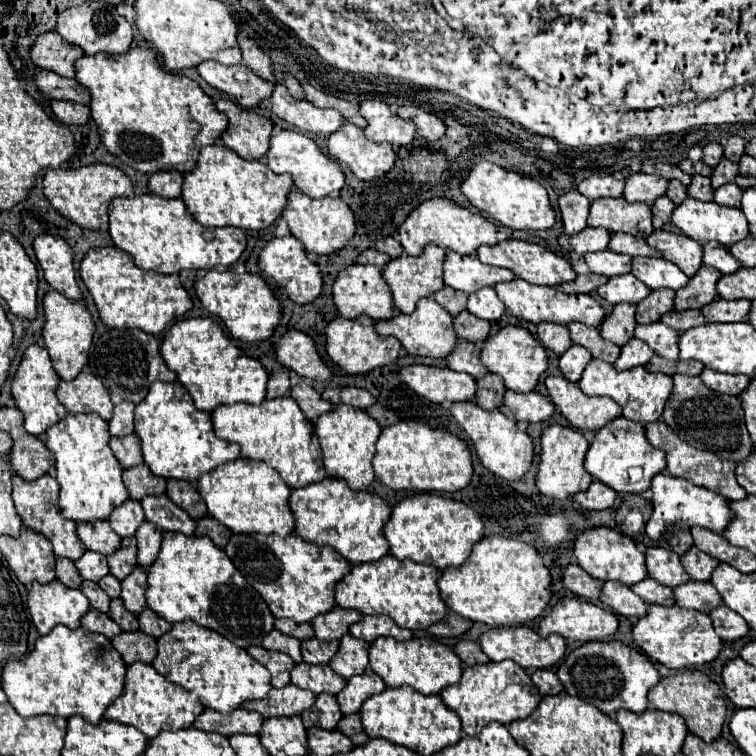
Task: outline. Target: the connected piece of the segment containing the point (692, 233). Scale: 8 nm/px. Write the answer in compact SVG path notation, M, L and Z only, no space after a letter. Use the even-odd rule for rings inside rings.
M687 197L675 207L671 223L699 243L719 241L729 247L749 235L747 219L739 207L721 207L713 201L703 203L693 197Z

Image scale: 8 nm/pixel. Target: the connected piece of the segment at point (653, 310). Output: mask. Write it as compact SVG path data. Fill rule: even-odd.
M655 289L651 291L643 301L635 305L635 319L637 323L653 323L659 321L659 317L667 311L673 311L673 289Z

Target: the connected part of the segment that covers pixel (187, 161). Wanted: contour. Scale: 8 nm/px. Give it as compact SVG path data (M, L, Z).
M133 47L123 55L113 55L105 51L89 57L85 55L79 61L75 61L75 79L91 93L89 101L91 119L97 125L97 133L105 149L117 159L121 159L125 165L141 173L155 171L185 173L187 169L193 169L199 147L215 143L215 139L219 139L219 133L223 133L227 127L227 117L215 109L213 99L207 97L195 81L163 71L161 65L157 63L153 49Z

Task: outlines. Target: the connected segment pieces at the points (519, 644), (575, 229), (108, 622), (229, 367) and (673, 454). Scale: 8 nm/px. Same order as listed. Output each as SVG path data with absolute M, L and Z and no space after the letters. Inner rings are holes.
M517 625L517 627L493 627L489 631L485 631L479 637L479 645L483 649L483 653L491 659L491 661L503 661L503 659L513 659L517 665L521 667L551 667L555 663L559 663L559 659L565 655L565 639L561 635L549 635L547 639L541 639L533 629L525 627L525 625Z
M575 189L559 197L559 213L563 219L563 231L567 235L575 235L587 227L587 215L589 215L591 201L577 193Z
M89 609L89 611L83 615L81 625L83 625L85 629L89 629L89 631L103 633L103 635L109 637L109 639L115 637L117 633L121 633L121 627L119 627L113 619L109 619L105 613L97 611L97 609Z
M195 317L195 319L181 319L175 321L169 331L165 333L161 341L161 357L165 365L177 373L177 381L189 391L193 397L193 403L197 409L213 411L217 405L229 405L229 403L261 403L265 399L265 387L267 387L267 371L263 365L251 357L245 357L239 353L239 349L227 339L223 329L209 317Z
M653 421L653 423L645 425L645 437L653 447L665 451L665 455L667 455L667 467L665 469L669 475L689 479L699 487L705 487L705 489L711 489L711 491L723 495L725 499L743 499L747 495L745 489L735 481L735 463L733 461L721 461L711 451L701 451L701 449L687 445L663 421Z

